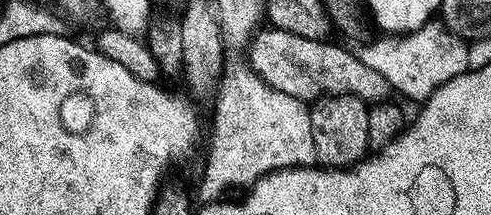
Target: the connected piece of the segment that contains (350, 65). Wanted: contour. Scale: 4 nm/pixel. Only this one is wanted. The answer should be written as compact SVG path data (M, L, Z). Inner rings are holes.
M268 27L255 33L246 49L246 63L270 88L304 102L315 102L328 96L354 96L364 104L374 106L384 103L392 95L389 82L381 74L365 66L354 51L346 52L342 43L331 43Z

